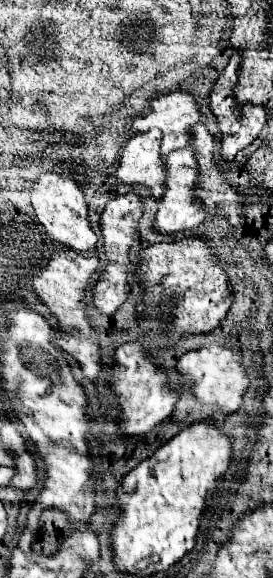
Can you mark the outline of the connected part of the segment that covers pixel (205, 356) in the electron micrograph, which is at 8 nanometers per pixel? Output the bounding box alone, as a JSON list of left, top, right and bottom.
[176,342,250,414]

